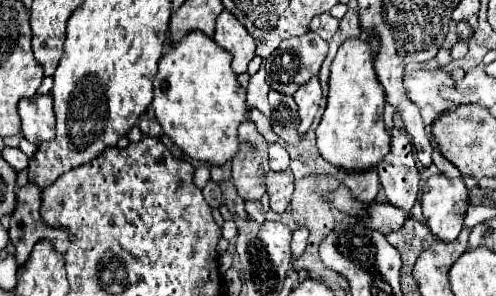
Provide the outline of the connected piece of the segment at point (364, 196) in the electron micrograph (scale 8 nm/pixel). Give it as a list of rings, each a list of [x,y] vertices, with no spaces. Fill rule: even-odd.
[[[368,170],[368,172],[362,172],[362,174],[354,172],[352,176],[346,174],[344,182],[354,192],[354,196],[358,200],[364,200],[366,204],[376,202],[376,196],[378,196],[378,190],[380,190],[380,180],[378,180],[378,174],[374,170]]]

